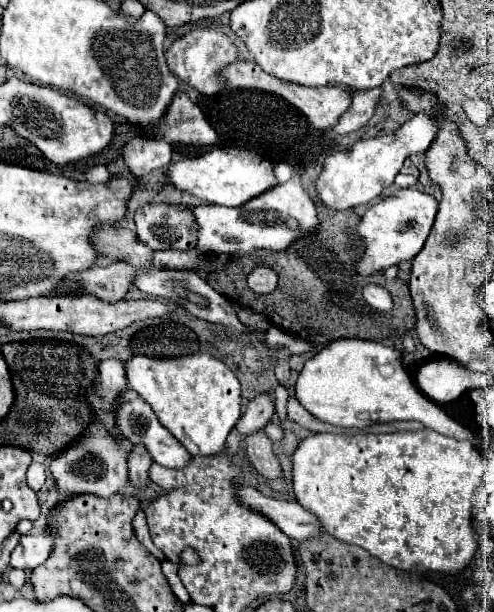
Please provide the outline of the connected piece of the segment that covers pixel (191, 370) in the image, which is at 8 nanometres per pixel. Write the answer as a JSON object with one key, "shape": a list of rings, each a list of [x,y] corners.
{"shape":[[[207,353],[177,359],[151,359],[135,355],[125,361],[127,383],[155,411],[161,425],[191,453],[217,455],[225,449],[225,439],[239,421],[239,381],[233,371]]]}

